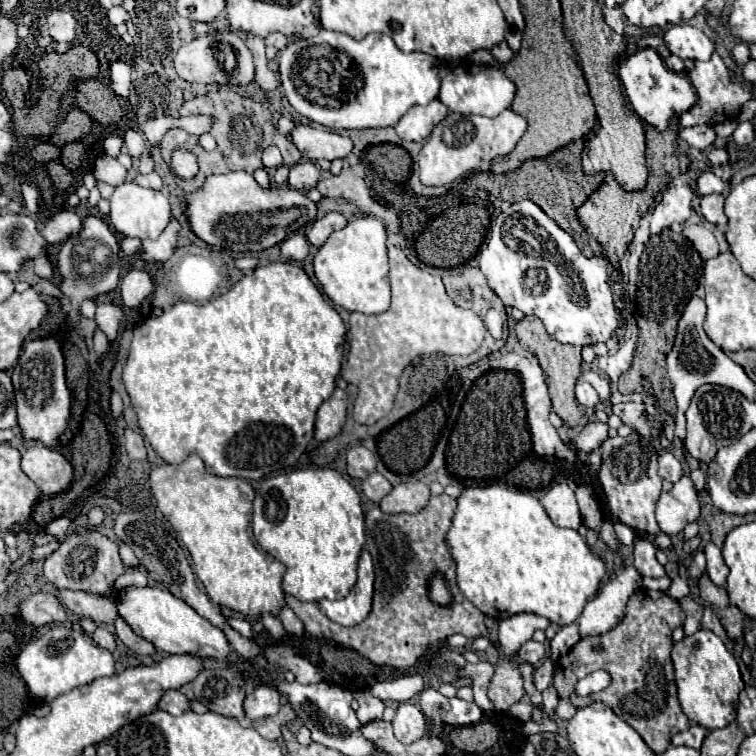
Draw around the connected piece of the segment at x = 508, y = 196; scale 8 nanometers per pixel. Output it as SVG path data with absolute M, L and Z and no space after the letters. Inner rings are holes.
M575 140L575 142L567 144L565 148L549 154L547 158L527 160L521 168L503 176L501 198L511 202L511 204L525 200L525 198L539 204L539 208L543 208L543 212L547 212L547 216L551 216L551 220L555 220L559 224L559 228L573 234L573 240L585 256L592 257L593 254L601 256L601 245L587 234L583 230L583 226L579 224L577 208L591 196L591 192L595 192L599 188L599 184L603 182L606 173L598 172L593 176L585 174L581 170L581 150L583 150L583 140Z

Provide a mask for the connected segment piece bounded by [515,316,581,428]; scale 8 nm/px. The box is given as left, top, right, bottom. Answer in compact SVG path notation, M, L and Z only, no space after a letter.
M525 316L523 320L517 322L515 326L517 338L521 342L523 348L527 348L529 352L533 352L539 358L539 364L547 376L547 386L549 386L549 394L551 394L551 402L553 402L553 412L567 424L567 426L577 426L579 424L579 404L575 400L575 382L581 374L581 348L569 346L569 344L559 344L557 340L551 340L551 336L547 336L547 330L543 328L543 322L537 316Z

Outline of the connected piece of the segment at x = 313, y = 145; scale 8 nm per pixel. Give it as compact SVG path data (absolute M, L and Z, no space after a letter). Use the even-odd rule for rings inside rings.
M295 126L291 138L303 158L317 160L335 160L345 158L353 150L353 142L349 136L341 136L331 130L317 130L311 126Z

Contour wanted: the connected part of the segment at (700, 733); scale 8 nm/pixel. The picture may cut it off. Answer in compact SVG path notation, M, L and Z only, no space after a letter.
M691 724L689 730L675 734L673 740L671 740L671 744L675 744L675 746L683 744L683 746L691 746L691 748L701 748L703 738L705 738L705 732L707 732L705 728L697 726L697 724Z

